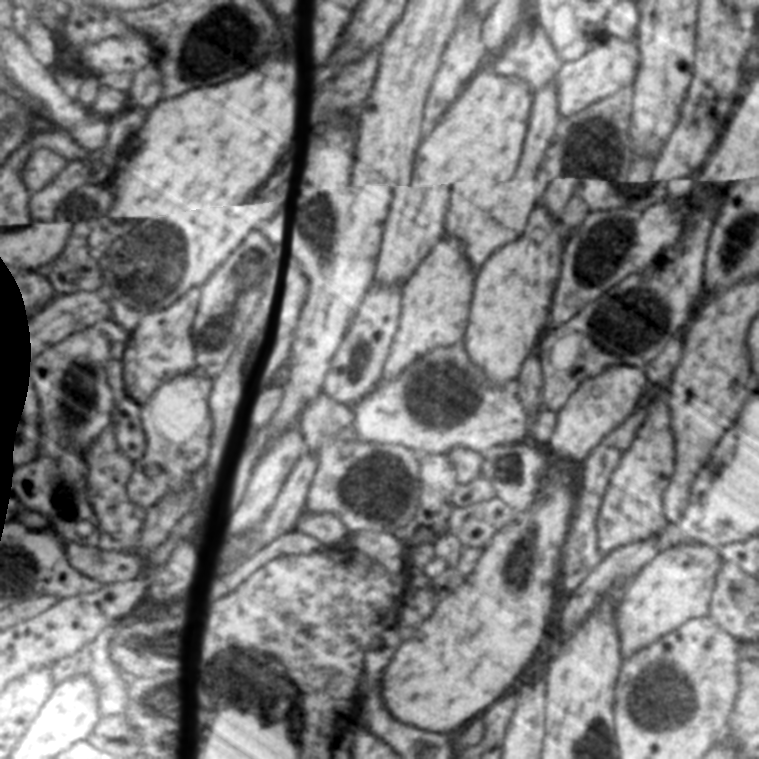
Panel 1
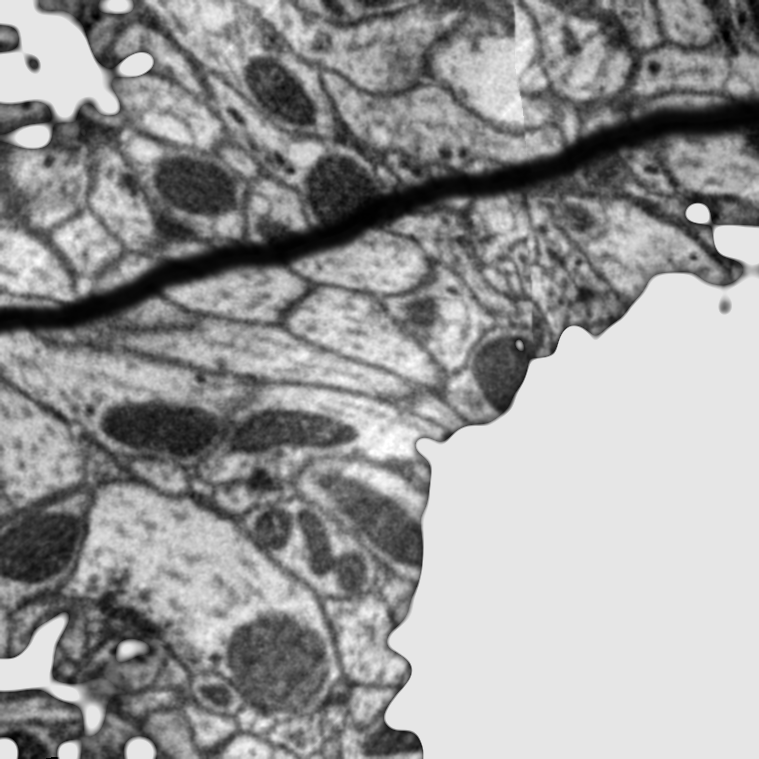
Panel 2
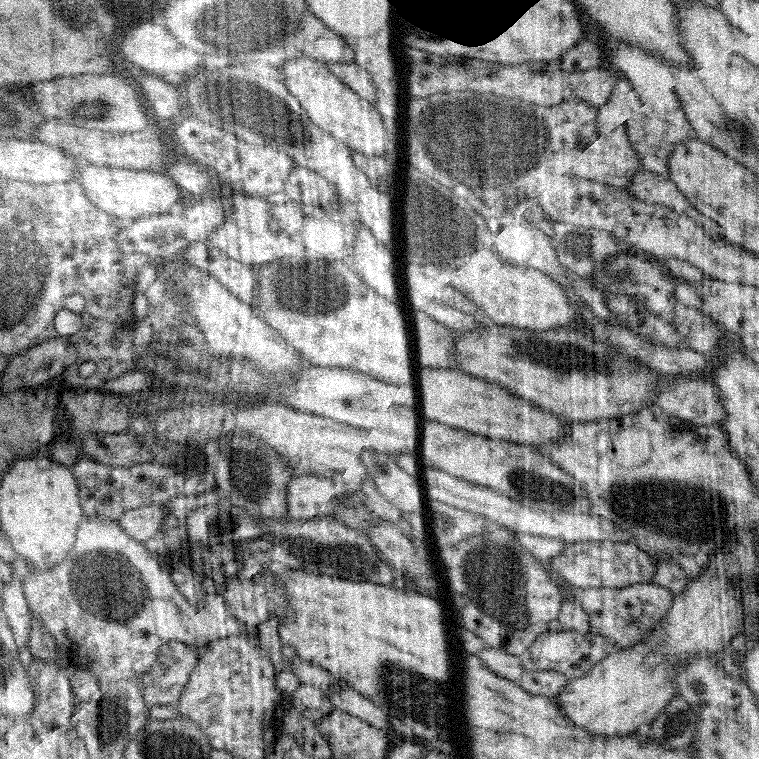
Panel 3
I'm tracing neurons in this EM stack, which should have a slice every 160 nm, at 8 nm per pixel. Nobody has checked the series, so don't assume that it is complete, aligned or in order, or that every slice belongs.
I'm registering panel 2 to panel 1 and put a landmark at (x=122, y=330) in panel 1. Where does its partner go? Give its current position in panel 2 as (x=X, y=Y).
(x=338, y=683)

